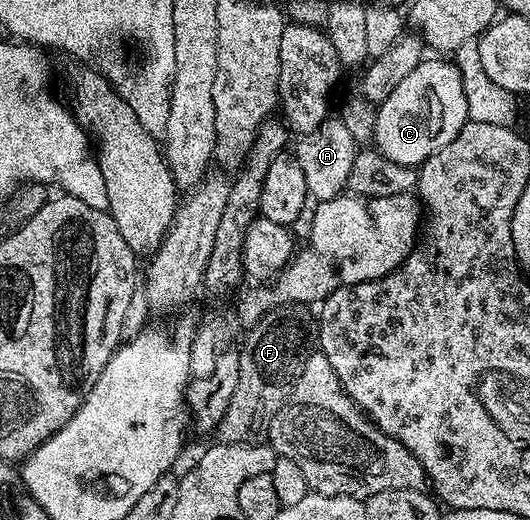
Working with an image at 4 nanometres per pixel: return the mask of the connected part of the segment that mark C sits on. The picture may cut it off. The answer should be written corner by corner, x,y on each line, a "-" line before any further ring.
434,58
438,60
423,59
421,64
404,78
388,94
384,103
377,105
374,117
376,118
376,130
374,131
374,144
377,151
383,152
386,157
397,164
409,164
421,166
425,160
436,150
444,150
456,134
468,123
466,112
438,112
438,116
426,116
426,100
438,100
438,84
442,88
462,88
462,71
457,63
446,58

